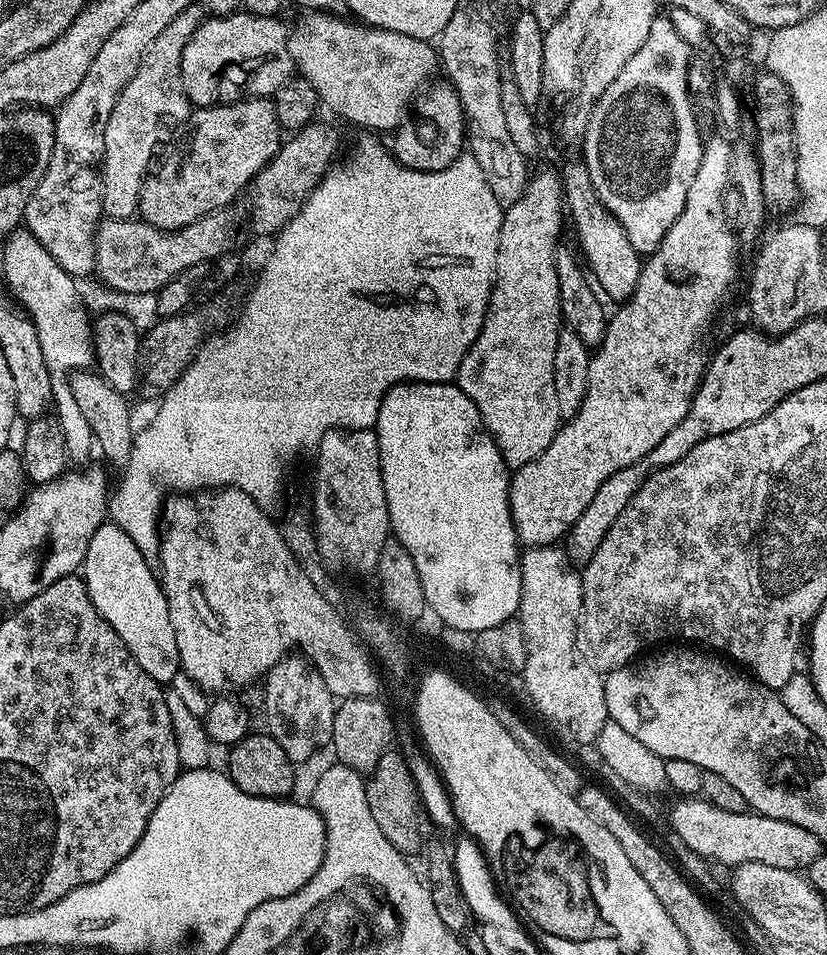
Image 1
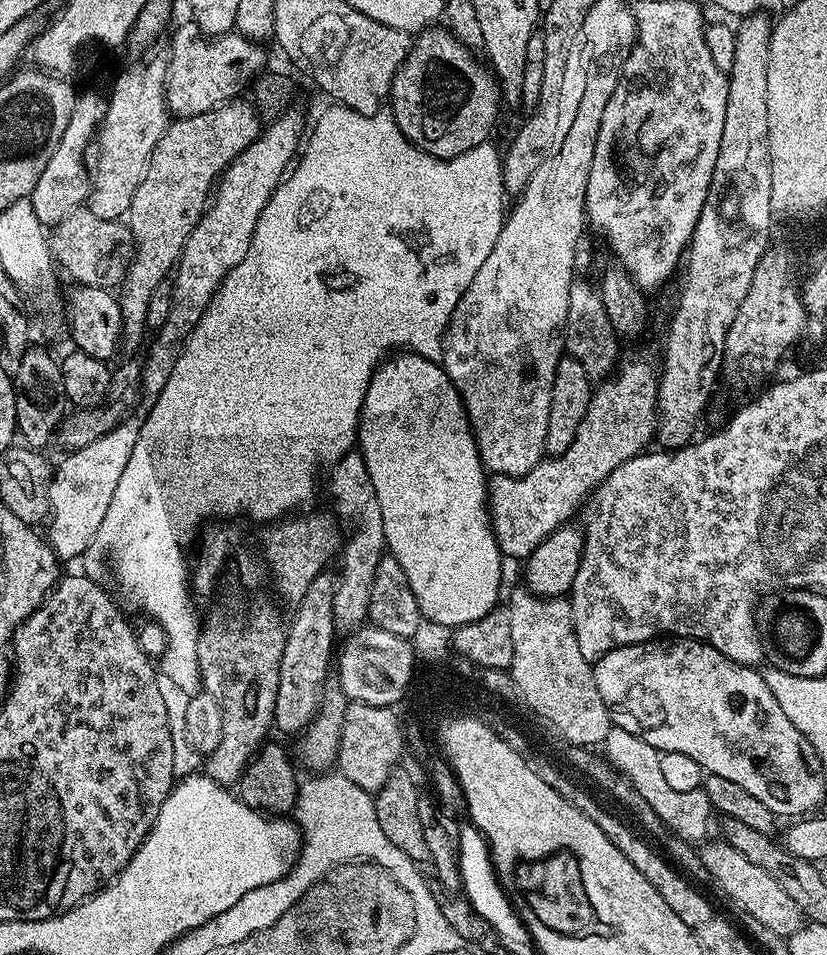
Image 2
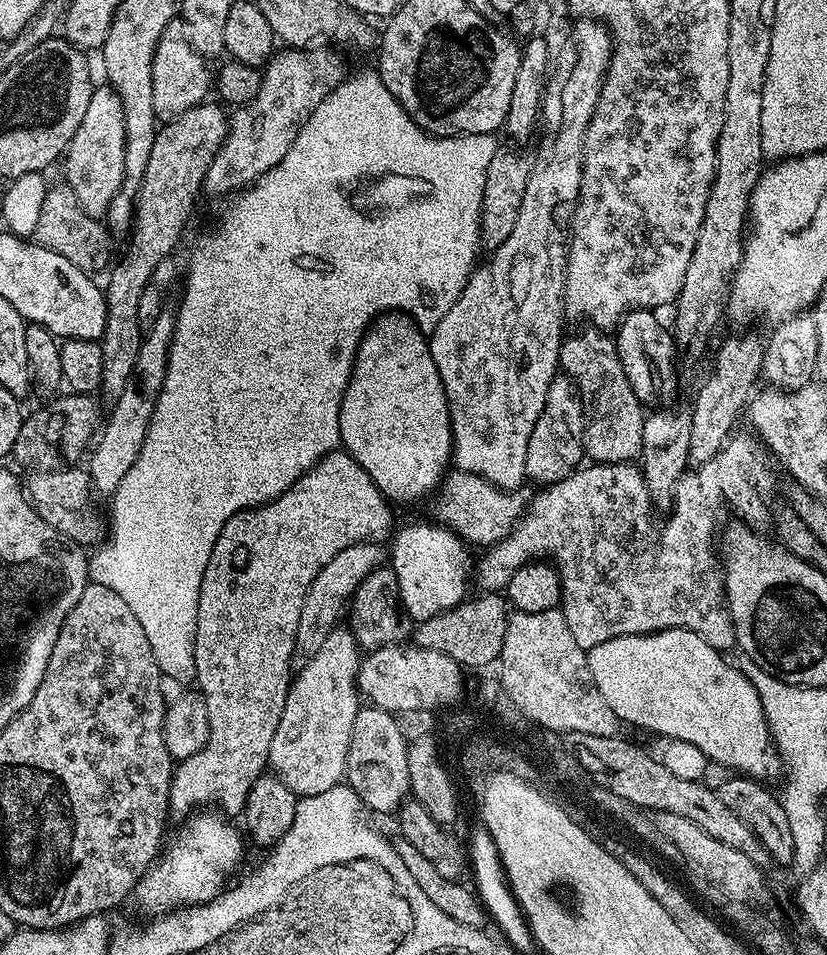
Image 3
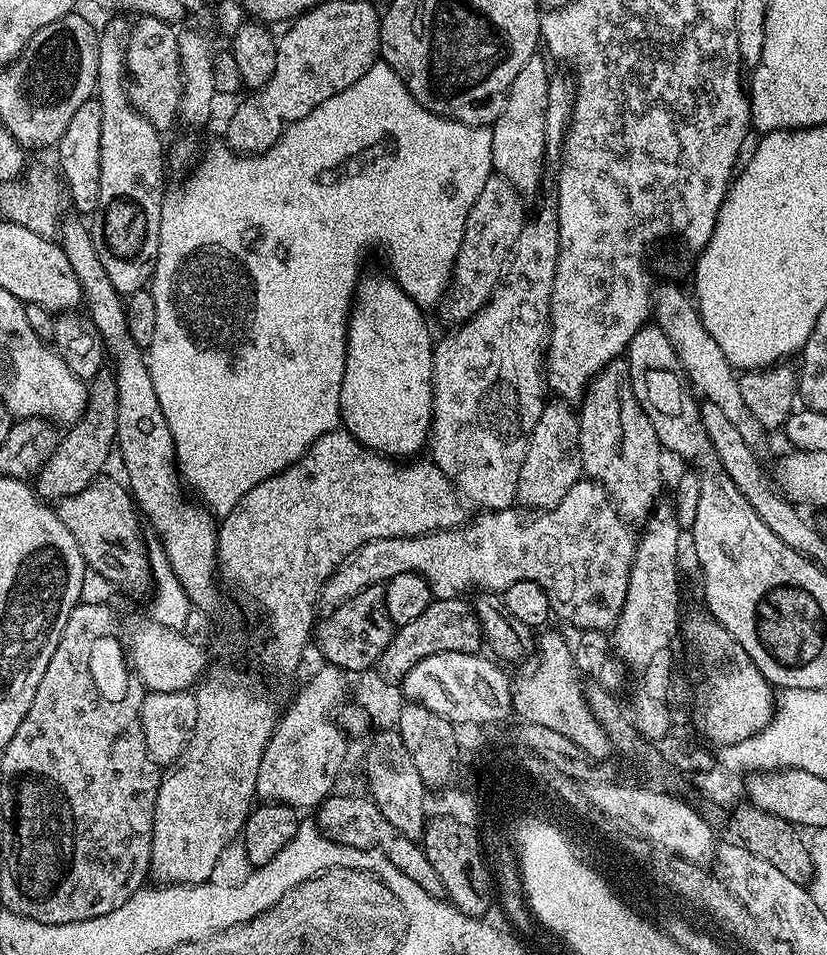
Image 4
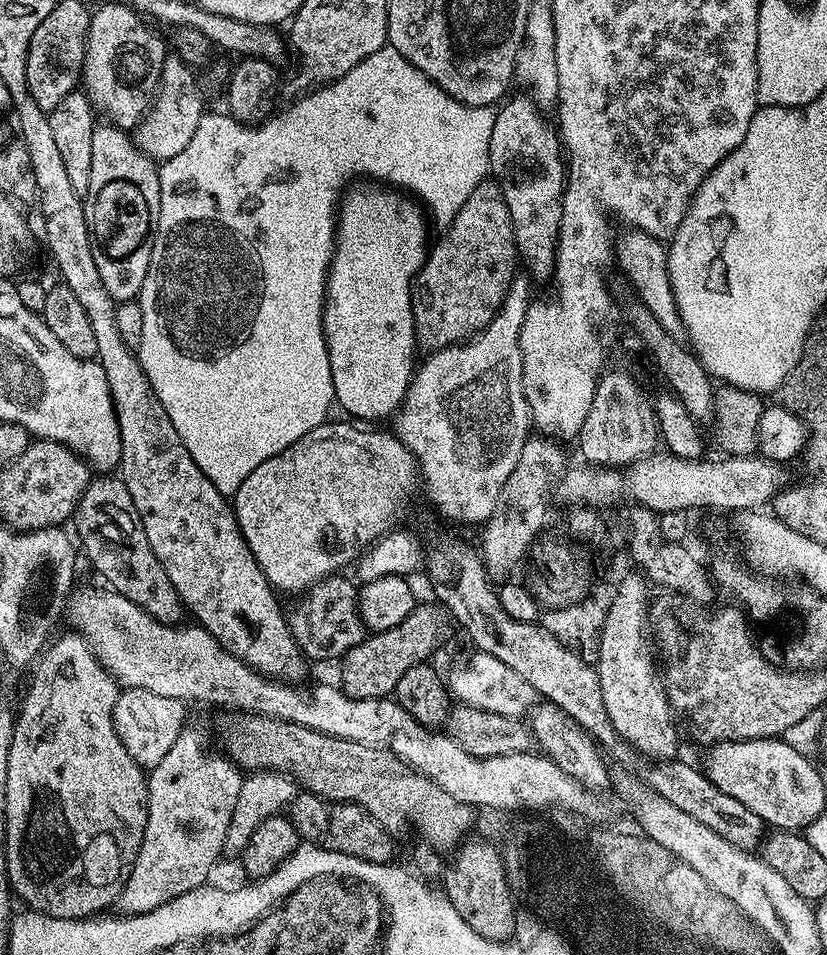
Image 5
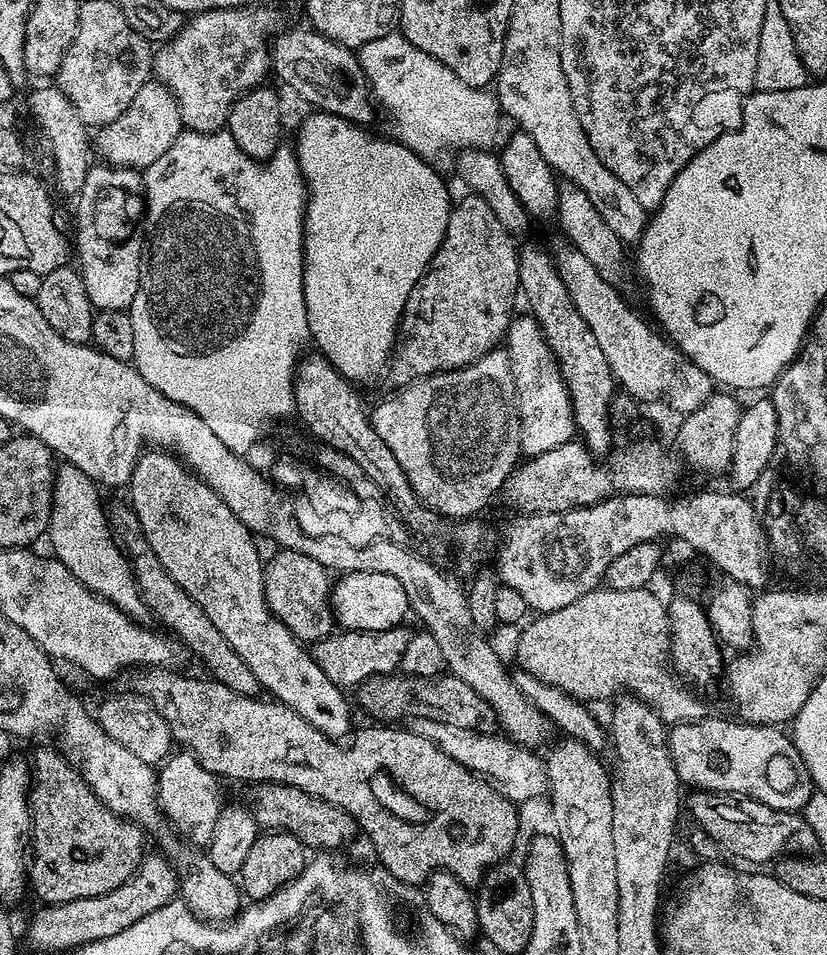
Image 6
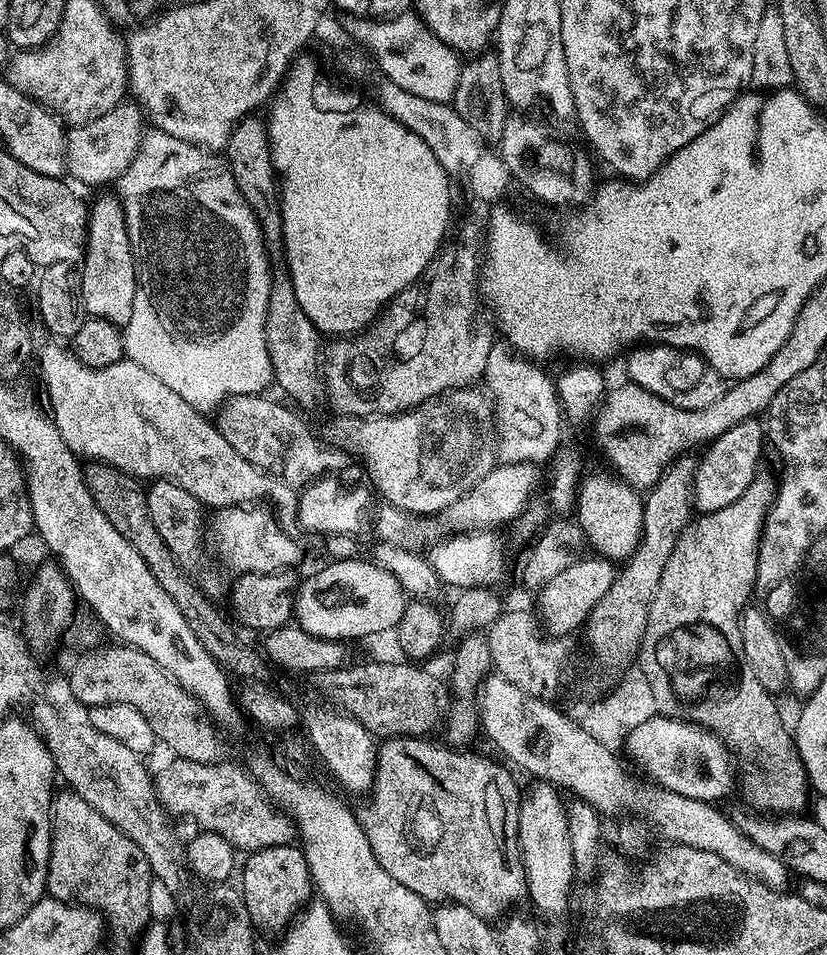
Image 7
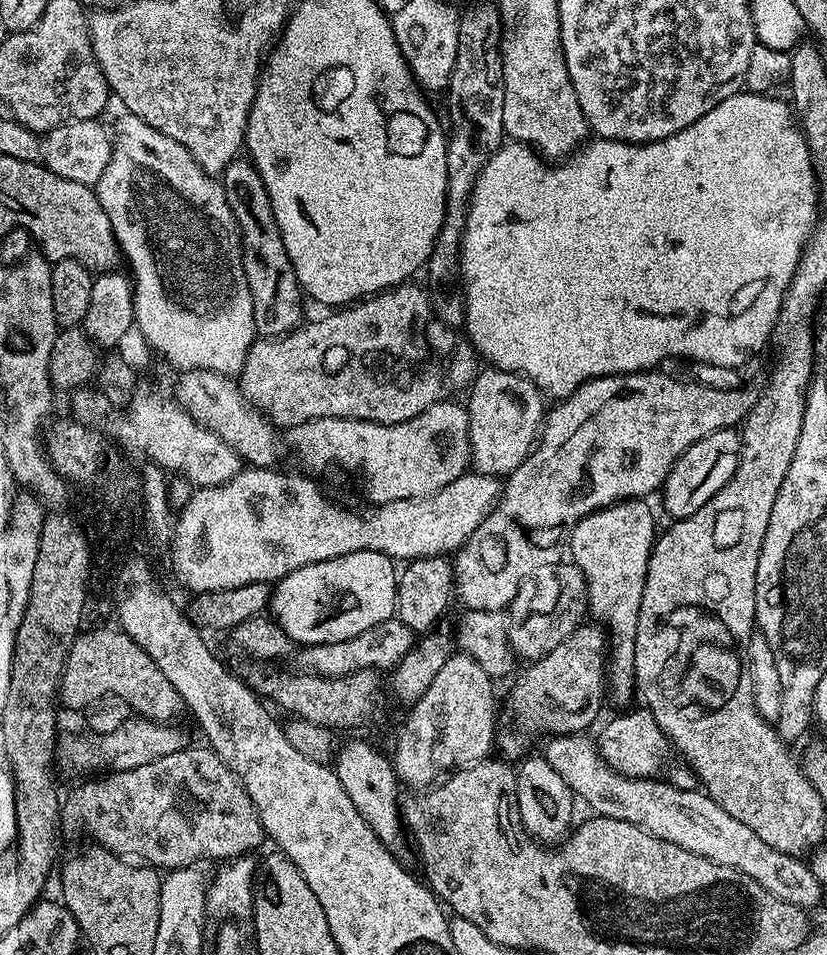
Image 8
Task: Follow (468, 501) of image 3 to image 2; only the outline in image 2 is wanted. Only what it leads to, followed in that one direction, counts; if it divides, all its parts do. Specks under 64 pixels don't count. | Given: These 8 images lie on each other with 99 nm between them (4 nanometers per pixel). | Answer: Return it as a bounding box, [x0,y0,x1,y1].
[488,356,657,562]

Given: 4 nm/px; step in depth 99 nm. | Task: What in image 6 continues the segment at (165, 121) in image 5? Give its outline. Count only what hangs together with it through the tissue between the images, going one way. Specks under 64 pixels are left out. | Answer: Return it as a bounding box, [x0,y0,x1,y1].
[94,78,182,170]

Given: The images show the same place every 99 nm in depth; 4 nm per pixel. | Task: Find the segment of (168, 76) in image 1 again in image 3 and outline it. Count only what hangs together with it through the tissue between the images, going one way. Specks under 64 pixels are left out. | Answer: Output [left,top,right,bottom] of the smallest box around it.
[62,86,126,218]

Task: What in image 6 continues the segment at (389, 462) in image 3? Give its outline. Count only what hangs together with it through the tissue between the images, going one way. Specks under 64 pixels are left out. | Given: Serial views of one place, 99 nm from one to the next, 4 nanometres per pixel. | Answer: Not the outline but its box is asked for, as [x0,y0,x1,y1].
[294,110,454,385]

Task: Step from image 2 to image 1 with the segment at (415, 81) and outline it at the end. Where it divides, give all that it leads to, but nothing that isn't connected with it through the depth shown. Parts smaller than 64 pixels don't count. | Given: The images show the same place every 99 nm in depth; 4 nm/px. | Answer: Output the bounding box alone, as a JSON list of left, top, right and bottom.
[390,83,466,172]

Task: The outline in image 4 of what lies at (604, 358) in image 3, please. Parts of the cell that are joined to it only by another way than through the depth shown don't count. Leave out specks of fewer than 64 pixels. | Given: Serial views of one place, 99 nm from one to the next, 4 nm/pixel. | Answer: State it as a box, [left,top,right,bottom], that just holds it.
[578,358,664,524]

